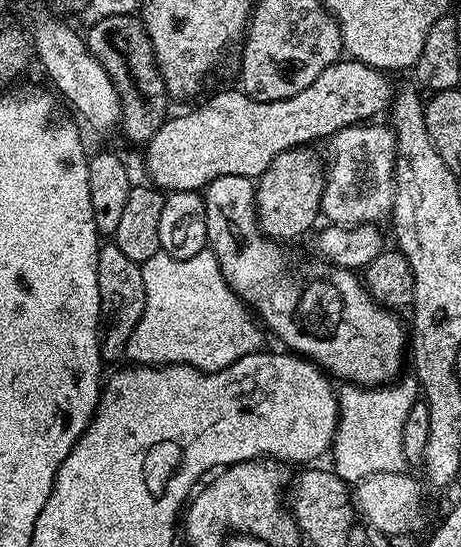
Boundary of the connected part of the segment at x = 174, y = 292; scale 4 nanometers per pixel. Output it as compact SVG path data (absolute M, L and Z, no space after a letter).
M211 250L195 254L195 258L182 260L171 258L166 252L159 251L141 264L141 273L145 291L143 318L139 318L139 326L135 326L131 338L125 344L126 361L137 366L189 364L200 372L218 372L231 366L239 358L258 351L264 345L261 343L264 342L266 333L251 315L245 301L225 281L225 275L221 273L219 262Z

